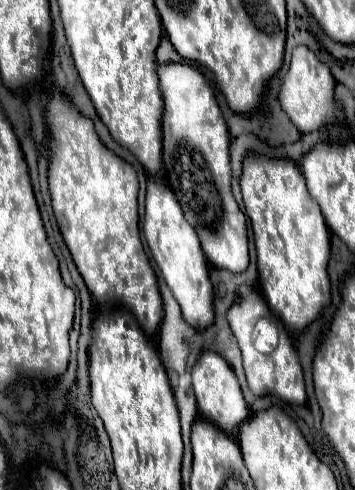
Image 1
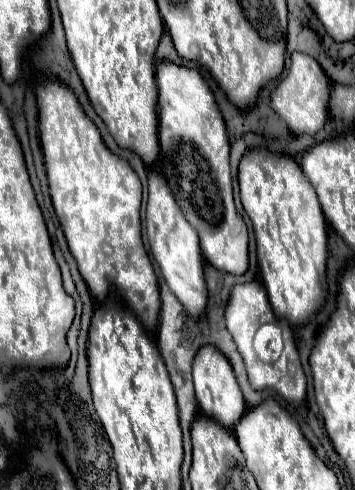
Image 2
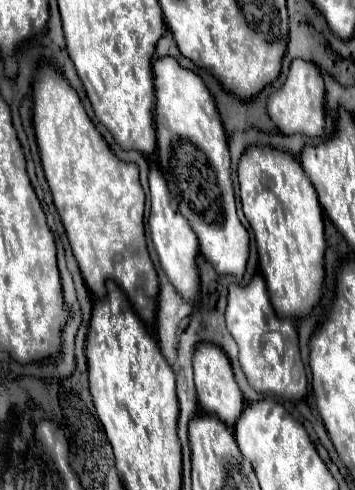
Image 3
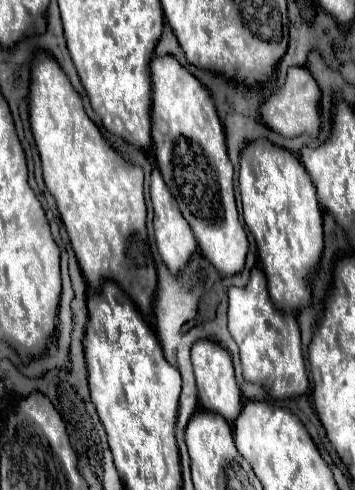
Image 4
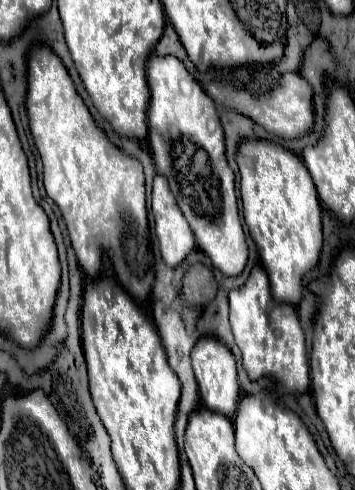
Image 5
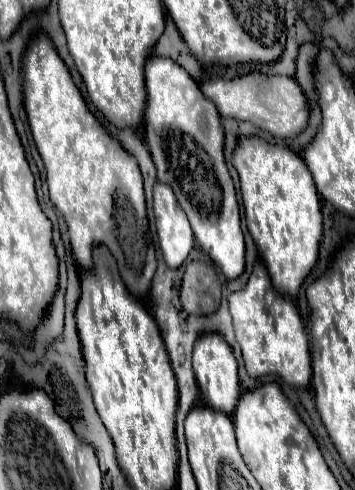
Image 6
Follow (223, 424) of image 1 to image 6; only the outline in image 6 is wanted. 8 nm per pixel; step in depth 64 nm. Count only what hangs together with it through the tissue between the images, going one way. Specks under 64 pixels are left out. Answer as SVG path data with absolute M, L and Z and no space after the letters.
M206 334L198 338L194 346L194 354L192 354L192 366L194 366L196 382L200 386L200 392L206 404L224 414L232 414L240 398L240 382L238 382L238 364L228 342L218 334Z

